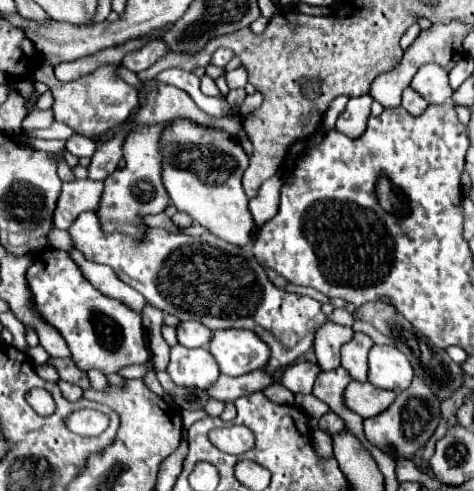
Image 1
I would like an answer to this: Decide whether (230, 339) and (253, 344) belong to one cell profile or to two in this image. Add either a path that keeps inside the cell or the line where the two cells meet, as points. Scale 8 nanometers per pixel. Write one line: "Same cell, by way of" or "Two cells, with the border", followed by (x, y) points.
Same cell, by way of (243, 341)

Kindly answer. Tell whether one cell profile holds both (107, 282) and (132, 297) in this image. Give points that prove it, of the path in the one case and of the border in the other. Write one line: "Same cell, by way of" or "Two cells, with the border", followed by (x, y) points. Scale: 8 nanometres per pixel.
Same cell, by way of (120, 292)

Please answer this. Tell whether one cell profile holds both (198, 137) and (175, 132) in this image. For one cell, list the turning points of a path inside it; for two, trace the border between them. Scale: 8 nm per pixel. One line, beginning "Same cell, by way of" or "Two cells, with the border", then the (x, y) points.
Same cell, by way of (186, 134)

